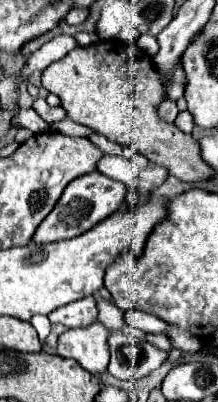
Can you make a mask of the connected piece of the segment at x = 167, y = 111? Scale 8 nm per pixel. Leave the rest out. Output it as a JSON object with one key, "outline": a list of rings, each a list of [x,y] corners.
{"outline":[[[167,96],[163,98],[163,102],[161,102],[161,106],[159,106],[159,116],[163,118],[163,120],[167,120],[167,122],[175,122],[175,118],[177,118],[177,106],[175,106],[175,102],[171,102]]]}

